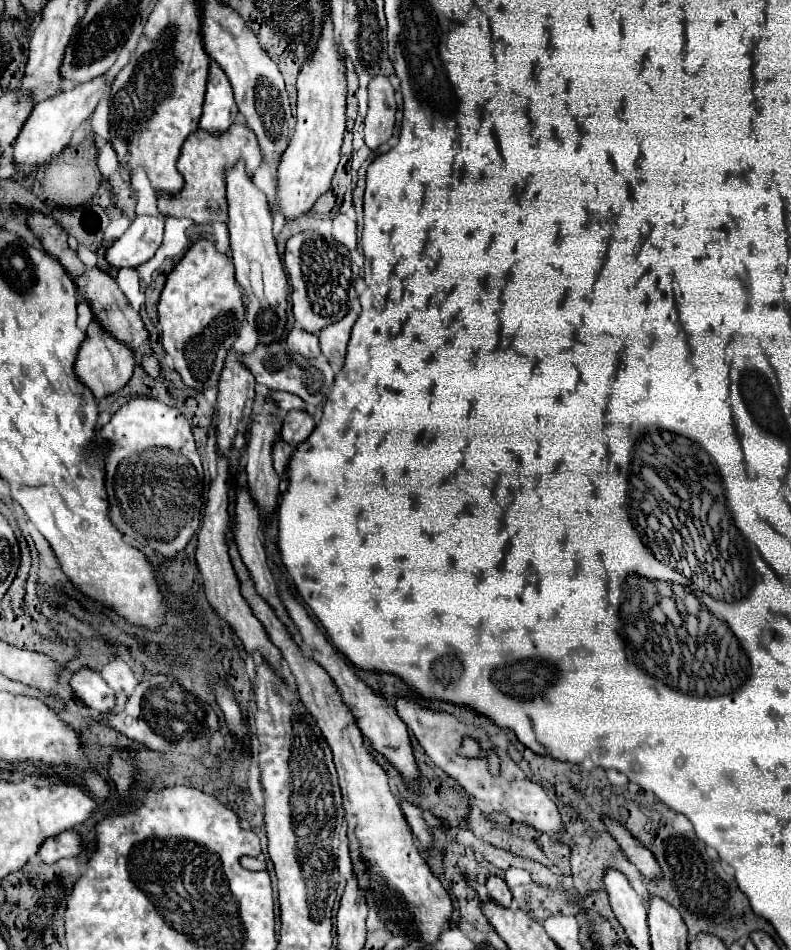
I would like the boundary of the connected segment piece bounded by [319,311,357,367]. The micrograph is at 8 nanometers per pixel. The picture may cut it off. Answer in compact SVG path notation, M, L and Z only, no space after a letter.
M349 311L341 321L333 323L333 325L327 325L319 333L319 345L321 345L323 355L327 357L327 361L337 363L339 367L345 361L345 349L347 349L349 333L351 333L351 327L353 327L355 319L357 319L357 313Z

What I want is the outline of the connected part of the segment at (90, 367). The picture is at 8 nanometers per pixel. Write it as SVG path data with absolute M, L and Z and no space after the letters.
M93 321L87 327L87 339L83 341L83 345L81 345L79 353L77 353L75 375L93 393L93 397L97 401L101 401L107 395L113 395L119 389L123 389L123 385L133 375L133 365L135 365L135 357L133 357L131 351L127 351L127 345L121 345L119 341L115 341L107 331L103 331L99 327L97 321Z

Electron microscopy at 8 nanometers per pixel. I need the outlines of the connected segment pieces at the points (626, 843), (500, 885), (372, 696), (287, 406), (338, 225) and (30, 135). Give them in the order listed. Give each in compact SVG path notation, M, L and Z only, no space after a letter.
M605 819L611 835L619 841L619 845L625 849L627 857L637 865L639 871L647 873L649 877L659 877L659 865L655 865L655 857L651 857L651 853L647 853L647 849L643 849L619 823Z
M491 875L485 883L487 887L487 899L495 905L501 905L501 907L509 907L511 905L511 891L509 887L505 885L505 881L501 877L495 877Z
M287 589L281 591L281 599L283 599L283 603L285 603L287 611L289 611L289 617L293 619L293 623L297 625L297 629L299 629L299 633L301 633L301 637L303 637L303 645L305 645L307 655L309 655L313 661L317 661L317 663L329 673L329 677L333 679L337 691L341 693L343 703L351 709L353 717L355 717L355 721L357 721L357 727L361 729L361 733L363 733L363 737L367 739L369 747L371 747L373 751L381 753L393 767L397 767L397 771L399 771L401 777L405 779L407 787L409 787L413 793L421 795L421 791L419 791L419 777L421 777L421 775L419 775L419 769L417 769L417 761L415 761L415 757L413 757L413 747L411 747L411 741L409 741L409 733L407 733L407 727L403 725L403 721L397 717L395 709L391 709L381 695L373 693L373 691L355 675L355 669L353 669L343 657L339 657L339 653L333 649L333 645L325 639L325 635L323 635L323 633L319 631L319 627L315 625L315 621L311 621L311 617L309 617L307 611L303 609L303 605L299 605L299 603L287 593Z
M269 391L265 401L273 401L281 411L291 411L291 409L305 409L305 403L293 395L293 393L285 393L285 391Z
M337 215L335 219L333 219L333 237L339 241L339 243L343 243L343 245L347 245L351 251L355 249L355 221L353 219L349 219L347 215Z
M99 75L89 83L81 83L75 89L61 91L61 93L49 97L47 101L41 101L39 105L35 105L33 113L25 121L25 125L23 125L19 137L13 145L13 151L11 151L21 173L29 175L31 169L35 169L39 163L45 163L53 153L59 153L67 145L67 141L71 139L75 127L79 127L95 111L95 107L103 99L109 85L111 85L109 77Z

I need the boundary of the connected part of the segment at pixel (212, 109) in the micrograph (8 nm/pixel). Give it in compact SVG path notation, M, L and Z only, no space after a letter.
M211 61L199 127L211 133L221 133L235 121L235 115L237 115L237 105L227 75L215 61Z

